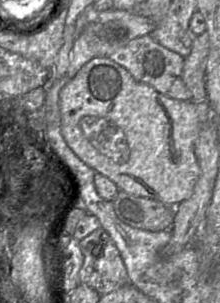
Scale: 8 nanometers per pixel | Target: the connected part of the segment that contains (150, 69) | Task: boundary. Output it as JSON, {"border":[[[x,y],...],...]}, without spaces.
{"border":[[[150,35],[130,40],[113,51],[109,58],[124,67],[137,81],[150,85],[159,93],[178,100],[189,100],[191,94],[183,81],[184,58],[167,49]]]}

